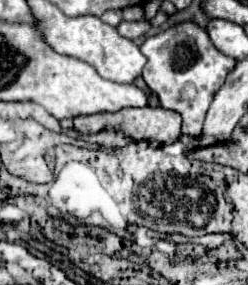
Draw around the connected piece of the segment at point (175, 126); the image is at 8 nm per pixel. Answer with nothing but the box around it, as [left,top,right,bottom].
[74,107,182,143]

